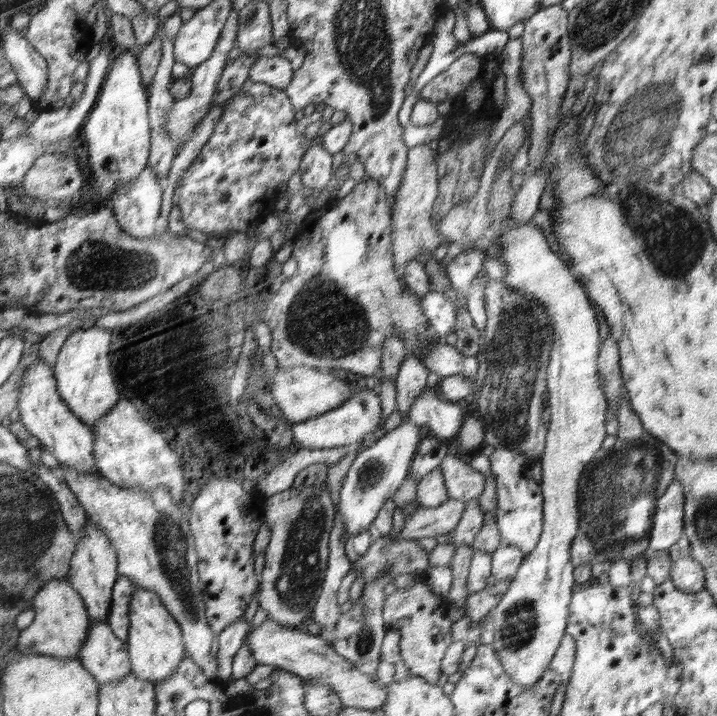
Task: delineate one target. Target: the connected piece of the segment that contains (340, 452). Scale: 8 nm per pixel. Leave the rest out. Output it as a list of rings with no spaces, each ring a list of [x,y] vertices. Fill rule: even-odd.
[[[333,447],[330,449],[304,449],[290,456],[282,464],[278,464],[272,473],[258,483],[257,492],[263,500],[290,489],[297,474],[316,463],[326,463],[328,467],[337,464],[347,454],[346,447]]]

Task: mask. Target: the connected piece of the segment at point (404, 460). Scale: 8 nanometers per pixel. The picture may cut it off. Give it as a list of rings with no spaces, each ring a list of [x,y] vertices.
[[[404,419],[395,429],[388,431],[370,448],[364,448],[353,461],[344,480],[336,506],[347,530],[346,538],[367,530],[377,518],[378,512],[389,497],[404,484],[409,468],[421,444],[422,427],[410,419]]]

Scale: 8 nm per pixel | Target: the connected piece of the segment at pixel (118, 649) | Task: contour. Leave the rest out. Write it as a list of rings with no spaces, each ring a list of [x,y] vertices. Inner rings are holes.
[[[90,618],[90,622],[89,638],[79,659],[98,684],[116,683],[131,671],[128,644],[112,632],[107,621]]]

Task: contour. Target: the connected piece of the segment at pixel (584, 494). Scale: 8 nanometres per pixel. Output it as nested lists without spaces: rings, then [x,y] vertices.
[[[646,432],[639,438],[617,439],[612,448],[601,448],[596,452],[593,460],[585,467],[581,475],[577,510],[579,529],[594,544],[597,562],[614,563],[618,560],[628,560],[631,563],[635,557],[642,556],[644,553],[647,556],[650,554],[650,550],[647,549],[656,500],[667,492],[668,486],[673,482],[677,458],[678,455],[658,437]]]

